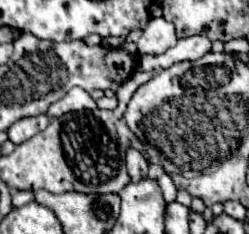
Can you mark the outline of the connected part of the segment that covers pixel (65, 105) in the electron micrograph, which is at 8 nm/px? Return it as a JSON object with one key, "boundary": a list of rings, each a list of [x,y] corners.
{"boundary":[[[73,87],[63,99],[59,99],[57,103],[53,103],[47,111],[49,117],[59,117],[63,113],[69,113],[69,111],[81,111],[81,109],[97,109],[95,101],[91,99],[91,95],[81,89],[81,87]]]}

